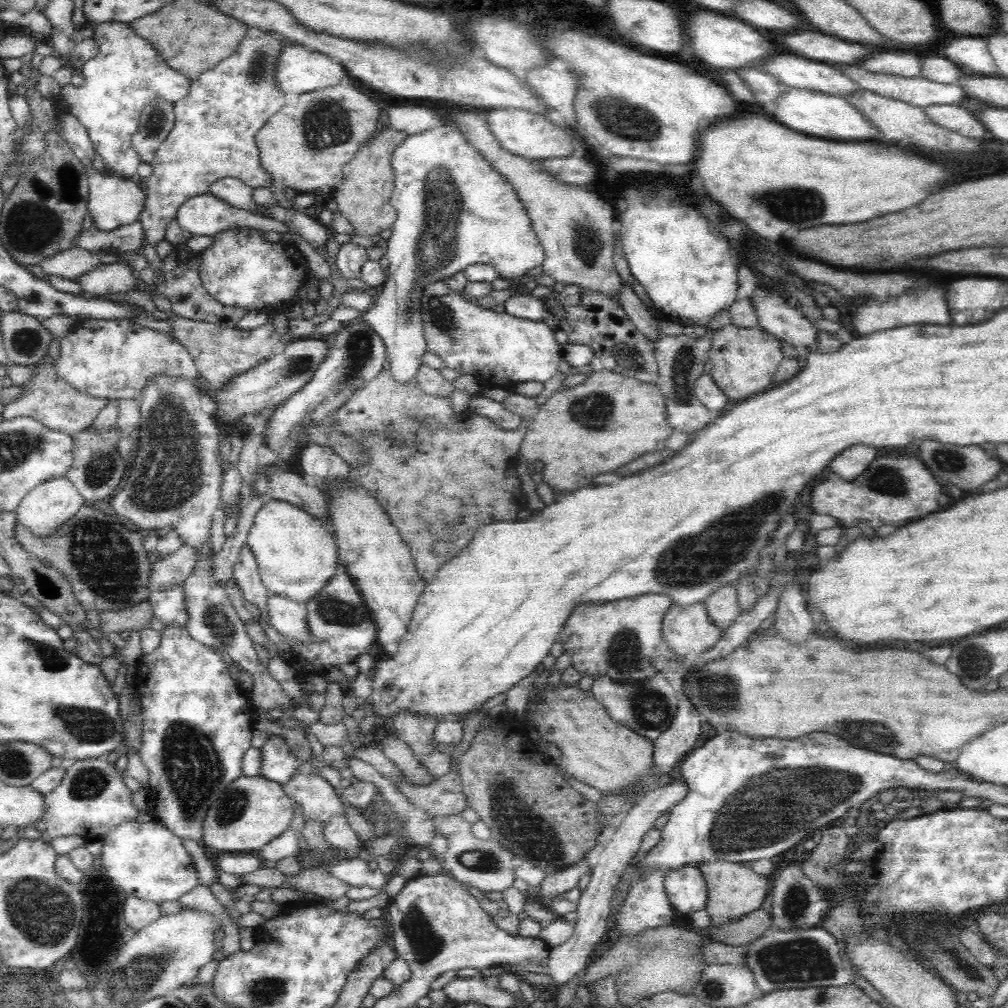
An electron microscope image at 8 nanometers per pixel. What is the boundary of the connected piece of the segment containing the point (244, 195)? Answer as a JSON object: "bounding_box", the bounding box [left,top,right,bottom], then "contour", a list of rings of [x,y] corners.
{"bounding_box":[209,177,257,213],"contour":[[[226,177],[210,185],[209,192],[216,198],[235,206],[236,208],[251,210],[257,213],[252,187],[234,177]]]}

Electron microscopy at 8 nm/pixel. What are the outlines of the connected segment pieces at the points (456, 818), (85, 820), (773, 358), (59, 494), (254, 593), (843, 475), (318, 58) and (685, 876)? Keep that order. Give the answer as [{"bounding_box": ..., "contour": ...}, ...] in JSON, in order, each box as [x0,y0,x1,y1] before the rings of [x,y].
[{"bounding_box":[432,815,518,893],"contour":[[[462,815],[437,816],[432,818],[434,834],[447,841],[447,848],[441,861],[444,873],[461,882],[465,887],[477,888],[480,893],[503,892],[514,882],[514,866],[518,859],[512,852],[505,850],[494,839],[480,840],[474,835],[472,826]]]},{"bounding_box":[41,757,137,842],"contour":[[[105,757],[74,762],[63,761],[61,766],[66,768],[66,776],[61,784],[45,796],[47,802],[47,817],[42,822],[41,829],[50,838],[58,836],[82,836],[86,842],[103,839],[115,826],[137,817],[136,809],[132,807],[131,792],[123,784],[124,772],[115,770]]]},{"bounding_box":[708,324,785,401],"contour":[[[726,324],[713,330],[710,336],[708,361],[711,365],[708,370],[714,383],[724,391],[729,400],[744,401],[748,396],[771,388],[772,376],[785,357],[781,350],[781,340],[760,326],[738,328]]]},{"bounding_box":[14,476,85,539],"contour":[[[66,476],[53,478],[36,486],[22,499],[14,514],[16,524],[28,529],[28,533],[32,533],[38,539],[49,539],[55,537],[59,533],[60,527],[76,516],[82,506],[85,506],[84,499]]]},{"bounding_box":[233,540,273,628],"contour":[[[247,540],[240,548],[238,562],[233,568],[233,578],[243,590],[246,602],[250,602],[250,604],[254,604],[259,608],[259,621],[265,622],[269,627],[273,628],[268,610],[268,597],[270,594],[262,584],[254,553],[248,546]]]},{"bounding_box":[830,446,878,482],"contour":[[[852,446],[832,460],[830,472],[842,480],[852,482],[867,471],[876,456],[878,452],[870,446]]]},{"bounding_box":[274,40,349,94],"contour":[[[284,40],[281,52],[276,56],[276,72],[274,72],[274,83],[278,85],[280,92],[286,94],[306,94],[334,86],[342,82],[344,76],[349,76],[345,68],[326,55],[310,51],[302,46],[296,46],[293,41]]]},{"bounding_box":[664,865,707,916],"contour":[[[688,865],[664,874],[664,891],[680,914],[691,916],[707,905],[707,882],[699,867]]]}]

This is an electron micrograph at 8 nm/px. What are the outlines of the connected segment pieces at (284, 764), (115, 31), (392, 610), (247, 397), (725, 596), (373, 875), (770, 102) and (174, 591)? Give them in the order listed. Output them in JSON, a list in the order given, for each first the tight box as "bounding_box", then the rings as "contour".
[{"bounding_box":[261,736,302,785],"contour":[[[280,736],[270,738],[261,750],[264,757],[261,777],[278,782],[280,785],[288,783],[302,763],[290,752],[285,739]]]},{"bounding_box":[60,20,191,179],"contour":[[[87,20],[86,26],[93,31],[92,41],[96,41],[98,47],[96,57],[82,64],[78,70],[84,79],[83,84],[62,87],[60,99],[88,131],[90,142],[103,158],[108,173],[139,179],[136,167],[141,160],[131,138],[138,130],[140,110],[156,96],[178,102],[188,94],[191,80],[172,70],[155,46],[135,33],[131,23]]]},{"bounding_box":[258,451,427,647],"contour":[[[300,451],[290,458],[290,470],[279,466],[258,466],[259,475],[266,481],[265,496],[268,500],[291,503],[308,515],[319,519],[328,516],[332,520],[333,536],[337,544],[338,558],[346,565],[347,573],[355,581],[364,604],[371,612],[377,628],[377,642],[384,647],[389,642],[396,644],[404,634],[416,601],[427,582],[416,573],[414,561],[406,543],[400,537],[390,517],[377,500],[363,486],[344,476],[326,482],[324,488],[305,483],[300,475]]]},{"bounding_box":[214,336,329,427],"contour":[[[315,336],[307,339],[293,339],[280,354],[270,355],[270,358],[260,366],[232,379],[232,382],[225,386],[214,399],[218,405],[214,418],[218,421],[219,427],[221,424],[235,426],[238,418],[242,418],[244,414],[248,412],[254,414],[254,412],[272,408],[276,404],[281,404],[284,398],[296,394],[314,378],[316,370],[319,370],[322,362],[326,360],[329,350],[328,341]]]},{"bounding_box":[704,585,741,631],"contour":[[[732,585],[721,586],[704,603],[708,619],[723,631],[728,630],[741,615],[737,587]]]},{"bounding_box":[324,856,389,890],"contour":[[[363,856],[352,859],[344,859],[335,865],[324,865],[332,877],[350,884],[352,887],[368,886],[379,890],[384,888],[389,881],[371,860],[365,860]]]},{"bounding_box":[738,66,782,114],"contour":[[[744,66],[738,70],[740,78],[748,86],[754,100],[764,106],[768,114],[774,112],[774,100],[782,93],[782,85],[774,77],[758,67]]]},{"bounding_box":[148,582,190,628],"contour":[[[182,582],[172,586],[172,588],[162,588],[162,590],[152,592],[148,601],[152,607],[153,616],[158,618],[166,627],[187,628],[190,615],[187,611]]]}]

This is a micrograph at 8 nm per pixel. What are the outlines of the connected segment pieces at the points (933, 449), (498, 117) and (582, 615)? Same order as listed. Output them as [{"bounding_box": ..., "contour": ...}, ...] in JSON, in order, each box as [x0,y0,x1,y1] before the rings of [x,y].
[{"bounding_box":[920,442,1002,490],"contour":[[[922,442],[920,444],[920,460],[928,466],[928,470],[938,481],[940,478],[946,482],[952,482],[954,486],[962,490],[976,490],[988,482],[995,483],[998,474],[1002,472],[1001,461],[993,454],[986,454],[980,446],[950,446],[950,444],[938,444],[938,442]]]},{"bounding_box":[488,109,573,159],"contour":[[[522,109],[488,110],[488,129],[492,138],[507,153],[525,159],[562,158],[572,152],[573,136],[566,135],[560,127],[544,115]]]},{"bounding_box":[559,594,685,683],"contour":[[[643,594],[639,597],[622,599],[609,603],[584,603],[576,605],[571,617],[561,630],[559,641],[564,652],[572,659],[572,668],[578,671],[580,678],[590,677],[593,681],[600,677],[610,677],[618,683],[639,683],[660,673],[653,665],[656,659],[664,657],[668,661],[676,661],[684,666],[685,658],[672,652],[661,635],[664,615],[670,608],[668,596],[660,594]]]}]

